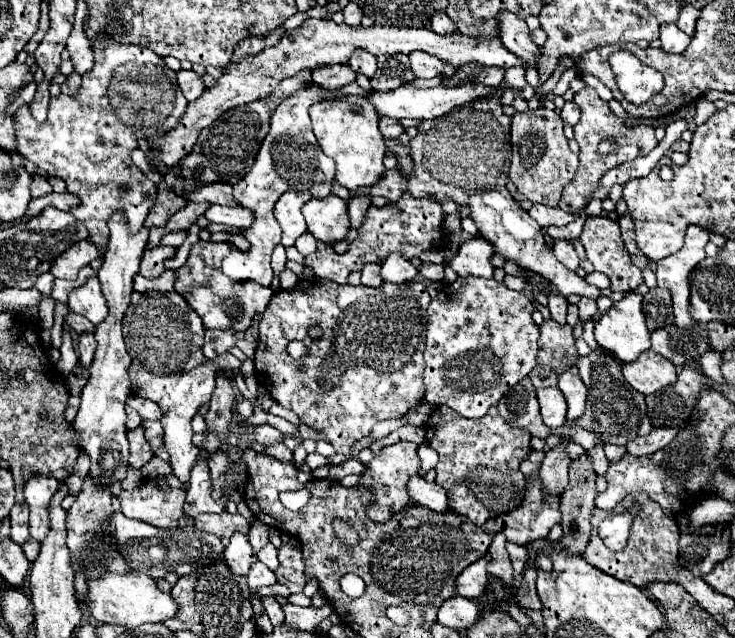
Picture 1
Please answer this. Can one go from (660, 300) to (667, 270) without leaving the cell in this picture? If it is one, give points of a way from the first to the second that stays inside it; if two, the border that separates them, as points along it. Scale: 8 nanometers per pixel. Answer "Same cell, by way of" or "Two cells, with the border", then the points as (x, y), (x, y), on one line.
Two cells, with the border (657, 287), (670, 290), (670, 294), (672, 294), (674, 324)

